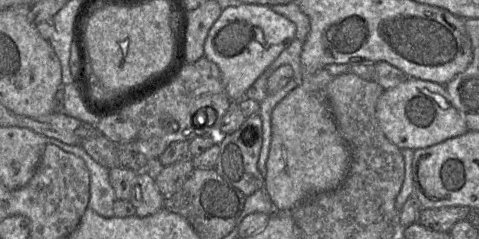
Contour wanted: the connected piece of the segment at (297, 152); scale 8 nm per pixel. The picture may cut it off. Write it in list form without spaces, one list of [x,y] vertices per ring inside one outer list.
[[[297,85],[273,109],[272,140],[266,163],[265,189],[278,211],[291,211],[312,193],[332,191],[345,179],[350,167],[350,152],[320,92],[308,92]]]

